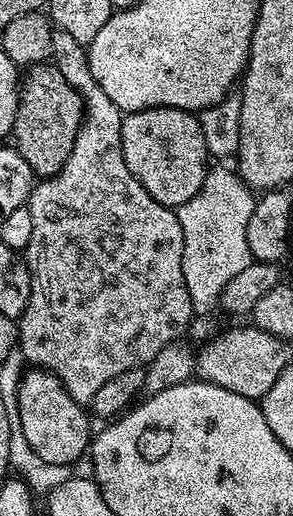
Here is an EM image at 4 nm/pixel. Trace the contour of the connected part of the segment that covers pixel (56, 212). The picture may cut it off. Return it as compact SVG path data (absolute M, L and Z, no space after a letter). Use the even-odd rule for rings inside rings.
M55 29L52 36L52 62L57 66L60 76L68 80L80 92L82 97L82 127L76 136L76 144L72 144L72 156L51 178L43 178L35 185L34 191L30 193L29 208L32 212L32 240L28 240L24 251L24 257L30 269L32 288L30 289L30 303L24 308L22 317L16 322L16 342L23 352L27 363L39 370L47 370L50 374L56 375L68 388L68 396L76 400L82 407L89 407L91 400L104 388L112 376L120 376L120 372L128 372L137 366L145 367L168 344L179 341L182 334L190 326L190 321L196 318L192 306L192 299L188 294L188 287L184 282L184 273L181 268L181 257L184 253L184 232L181 231L180 222L173 209L164 207L156 202L145 191L144 184L129 171L124 160L124 152L121 150L121 126L124 112L116 104L112 104L111 98L104 93L104 88L96 84L96 76L90 71L90 56L87 47L80 40L76 40L60 29Z

